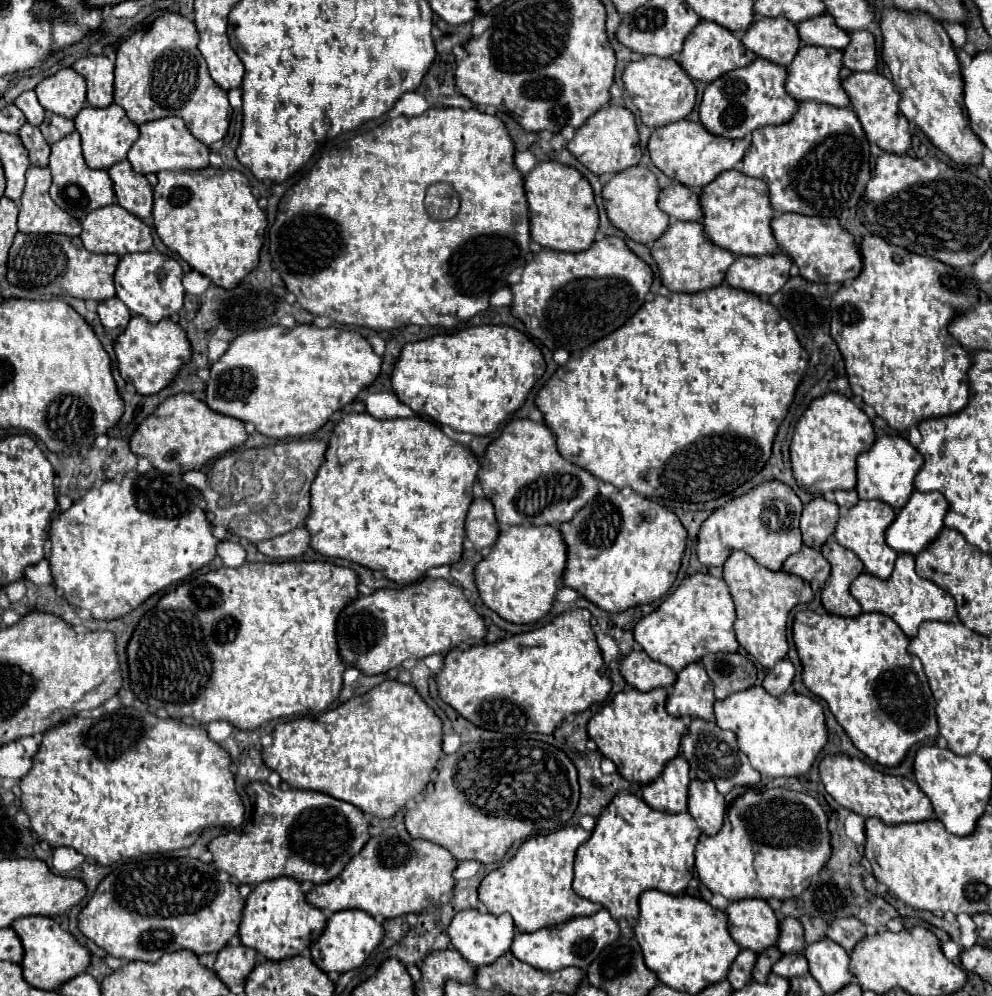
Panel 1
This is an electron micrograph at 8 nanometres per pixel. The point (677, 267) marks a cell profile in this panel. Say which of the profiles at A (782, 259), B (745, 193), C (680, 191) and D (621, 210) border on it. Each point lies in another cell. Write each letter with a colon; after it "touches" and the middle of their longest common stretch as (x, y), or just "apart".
A: touches (727, 271)
B: touches (714, 242)
C: touches (685, 220)
D: touches (661, 236)

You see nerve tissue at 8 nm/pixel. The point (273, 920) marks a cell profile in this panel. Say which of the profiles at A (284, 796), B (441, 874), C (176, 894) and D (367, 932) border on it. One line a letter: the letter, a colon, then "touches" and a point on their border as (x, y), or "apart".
A: touches (276, 878)
B: touches (315, 906)
C: touches (242, 916)
D: touches (320, 934)

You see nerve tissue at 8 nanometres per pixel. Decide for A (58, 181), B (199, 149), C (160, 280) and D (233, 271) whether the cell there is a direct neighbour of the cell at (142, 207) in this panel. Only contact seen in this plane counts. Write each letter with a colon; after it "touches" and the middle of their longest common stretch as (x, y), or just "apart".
A: touches (113, 185)
B: touches (133, 168)
C: apart
D: touches (152, 202)

